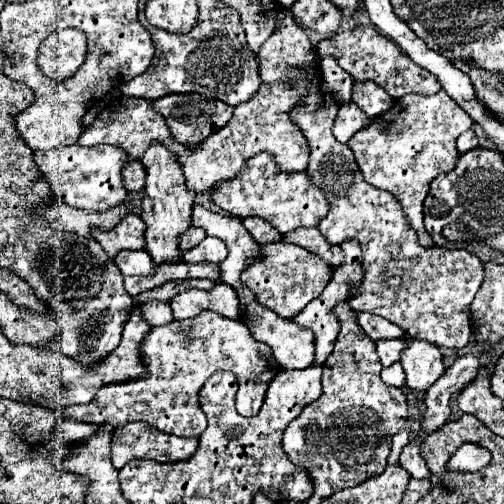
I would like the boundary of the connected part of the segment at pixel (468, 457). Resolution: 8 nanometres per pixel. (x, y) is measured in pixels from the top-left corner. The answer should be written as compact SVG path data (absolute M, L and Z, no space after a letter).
M462 444L454 454L452 458L448 460L446 464L446 470L450 472L478 472L482 468L486 468L490 464L492 456L490 456L490 450L480 446L480 444Z

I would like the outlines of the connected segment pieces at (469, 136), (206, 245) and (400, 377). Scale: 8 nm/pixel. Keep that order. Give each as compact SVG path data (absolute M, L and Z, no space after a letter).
M466 130L464 134L460 134L456 146L458 146L458 152L460 152L460 154L464 154L464 152L476 148L476 146L478 146L478 138L476 138L474 130Z
M206 236L198 246L186 250L182 254L182 258L186 262L214 262L214 264L220 264L224 258L228 256L228 246L224 246L224 242L220 238L214 238L214 236Z
M394 362L386 368L382 368L382 380L390 386L404 386L404 372L402 372L402 366L400 362Z

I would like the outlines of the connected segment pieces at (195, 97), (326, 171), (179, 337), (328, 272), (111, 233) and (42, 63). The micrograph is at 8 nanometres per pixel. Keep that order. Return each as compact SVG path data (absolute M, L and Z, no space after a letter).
M170 94L160 100L154 100L154 106L160 112L164 112L164 118L166 118L166 124L168 124L172 136L178 142L188 142L190 146L196 146L200 140L204 140L212 132L220 130L232 118L232 112L234 112L234 108L228 106L226 102L202 100L200 94Z
M318 76L316 84L312 84L312 92L308 92L308 100L304 104L304 108L296 108L296 112L292 112L292 120L296 120L296 124L302 128L308 144L310 144L310 162L306 168L308 178L314 182L314 186L318 186L328 204L330 210L328 214L318 222L320 234L330 242L330 244L342 244L346 240L358 240L364 260L362 260L362 282L352 286L348 304L352 306L352 310L366 310L370 314L376 316L384 316L386 320L398 324L408 336L426 340L430 344L436 346L446 346L446 348L464 348L470 340L472 328L470 328L470 304L480 288L480 280L484 276L482 270L482 262L470 254L468 250L462 248L438 248L434 246L432 250L426 250L418 244L416 234L412 234L412 230L408 228L406 216L402 212L400 202L384 190L374 188L372 184L368 184L360 172L360 168L356 168L356 160L352 150L346 144L340 144L334 134L332 134L332 124L334 124L334 116L338 112L338 104L336 100L330 96L330 90L326 88L326 84L322 82L322 76Z
M204 310L190 320L174 320L166 326L152 328L148 340L142 344L142 356L148 364L150 376L110 384L98 392L96 402L90 406L68 406L62 410L62 416L88 424L112 424L114 428L132 420L144 420L166 434L182 438L200 436L206 428L206 416L198 404L198 392L216 370L232 372L238 378L240 388L236 394L236 410L242 416L258 414L268 380L280 370L268 344L254 340L244 322L224 318L210 310Z
M272 242L260 246L260 256L254 258L252 264L242 272L240 282L248 286L254 294L256 300L276 312L282 318L292 318L296 316L310 300L318 298L326 284L332 278L332 268L326 264L320 256L306 252L304 248L296 244L286 244L286 242Z
M128 212L114 228L102 230L92 228L92 238L102 244L106 254L114 258L120 250L142 250L144 248L144 222L138 214Z
M78 30L52 32L40 46L38 66L52 80L66 80L80 68L86 54L86 36Z

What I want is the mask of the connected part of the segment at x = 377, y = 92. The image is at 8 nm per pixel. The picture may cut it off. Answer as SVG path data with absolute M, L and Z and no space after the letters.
M354 82L352 102L370 118L386 112L392 106L392 98L374 82Z

